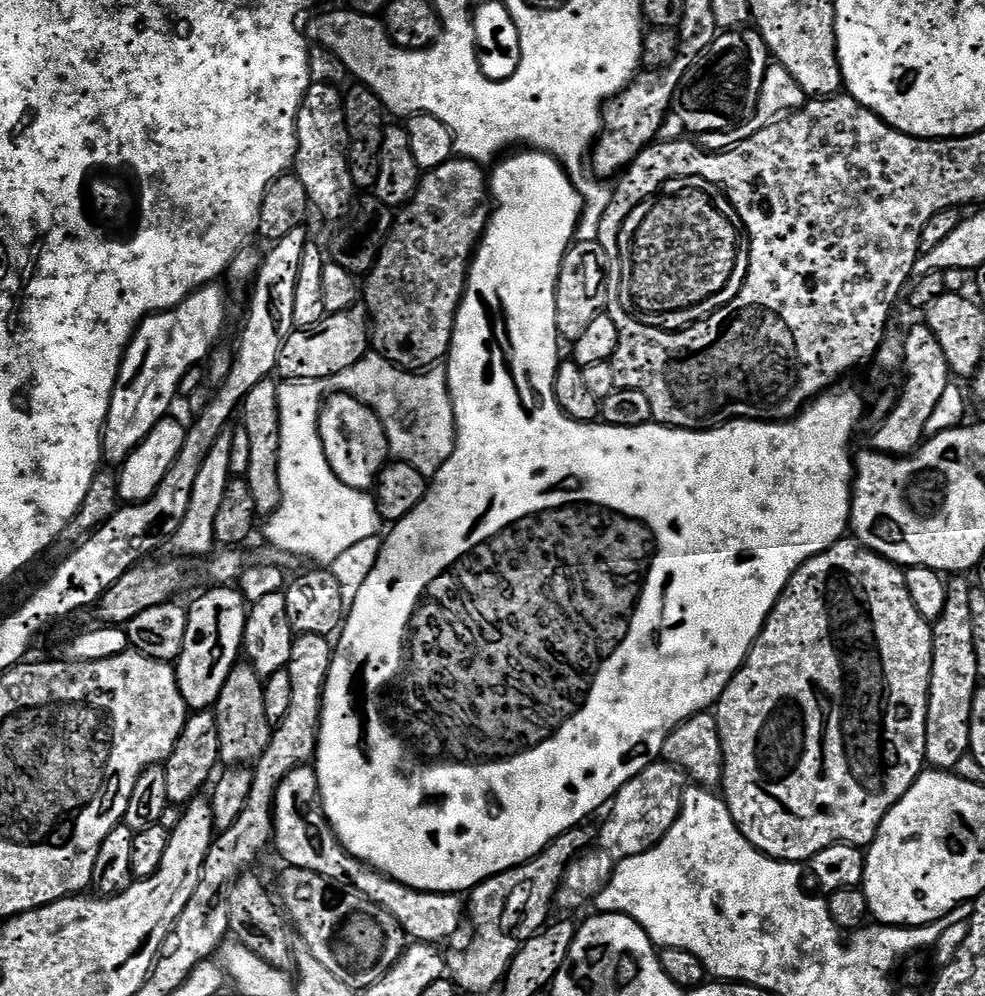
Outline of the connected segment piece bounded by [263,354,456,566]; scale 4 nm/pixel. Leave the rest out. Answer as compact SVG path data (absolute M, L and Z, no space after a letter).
M369 354L363 356L350 370L342 370L342 374L334 374L329 380L293 380L281 383L278 387L278 418L280 419L280 485L282 500L276 512L263 521L264 536L269 545L291 556L312 560L318 566L331 566L334 558L342 554L350 546L362 542L371 536L380 536L382 521L376 508L376 497L372 494L354 494L350 486L346 486L330 470L330 462L326 462L326 454L320 437L320 410L324 407L330 389L333 393L345 392L369 404L378 414L382 426L386 430L388 451L397 461L408 463L419 474L427 478L436 472L450 458L456 445L456 419L454 406L448 389L448 373L443 367L436 366L421 374L416 370L405 370L391 364L385 356Z

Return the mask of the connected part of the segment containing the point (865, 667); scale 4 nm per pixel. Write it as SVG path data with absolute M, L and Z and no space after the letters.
M845 538L834 546L830 546L822 554L818 554L814 558L807 560L795 574L790 578L790 582L784 587L784 593L781 594L779 602L773 604L772 612L766 618L763 632L759 638L753 642L752 648L748 651L748 656L744 660L744 665L734 674L732 681L726 686L726 690L716 701L714 705L714 715L718 722L718 734L722 742L722 754L724 755L724 779L722 781L722 799L728 805L730 814L734 818L734 822L738 826L738 830L743 834L750 843L759 850L765 852L768 856L773 856L775 860L786 860L789 862L808 862L814 854L818 854L818 850L826 850L826 846L834 846L835 844L854 844L857 846L867 846L871 844L873 838L876 837L876 831L880 829L882 818L886 818L886 814L894 805L902 798L902 794L906 794L906 790L910 790L910 786L918 779L920 773L925 771L926 761L926 710L928 709L928 695L930 694L930 678L932 677L932 624L926 618L922 618L922 614L918 614L918 606L914 606L914 602L910 598L910 594L904 587L906 586L906 578L904 577L905 569L899 564L893 564L887 560L885 556L879 556L871 547L865 546L855 539Z

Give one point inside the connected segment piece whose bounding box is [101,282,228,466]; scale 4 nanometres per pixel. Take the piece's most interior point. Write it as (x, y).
(166, 344)

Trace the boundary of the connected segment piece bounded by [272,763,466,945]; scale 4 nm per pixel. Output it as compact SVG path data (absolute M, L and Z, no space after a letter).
M311 763L298 766L282 778L272 807L272 838L274 849L290 868L314 870L322 878L330 878L341 888L353 888L366 894L370 902L382 906L402 926L404 935L422 944L439 945L448 940L466 920L466 904L459 895L451 892L419 892L389 876L383 876L369 864L351 856L334 834L320 801L318 774Z

